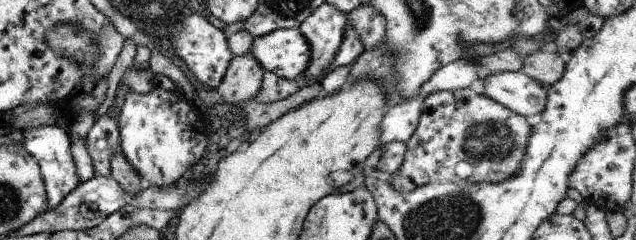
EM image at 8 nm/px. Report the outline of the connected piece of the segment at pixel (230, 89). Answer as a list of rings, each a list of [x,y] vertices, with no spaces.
[[[251,51],[235,56],[218,92],[224,103],[239,104],[244,100],[254,99],[260,93],[265,75],[266,72],[255,61]]]

